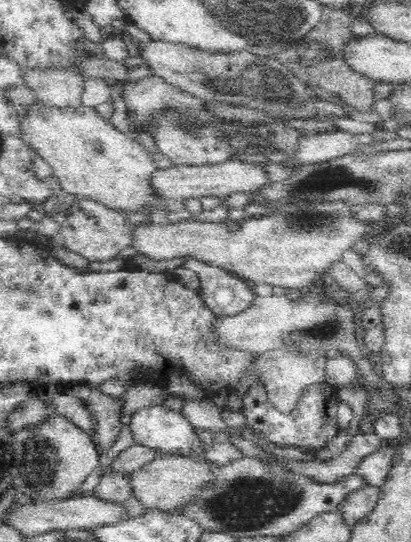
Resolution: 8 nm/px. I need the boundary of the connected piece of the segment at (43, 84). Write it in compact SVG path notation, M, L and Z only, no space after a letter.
M19 65L23 85L29 88L38 101L50 106L82 105L85 79L74 69L52 65L49 67L27 67Z

